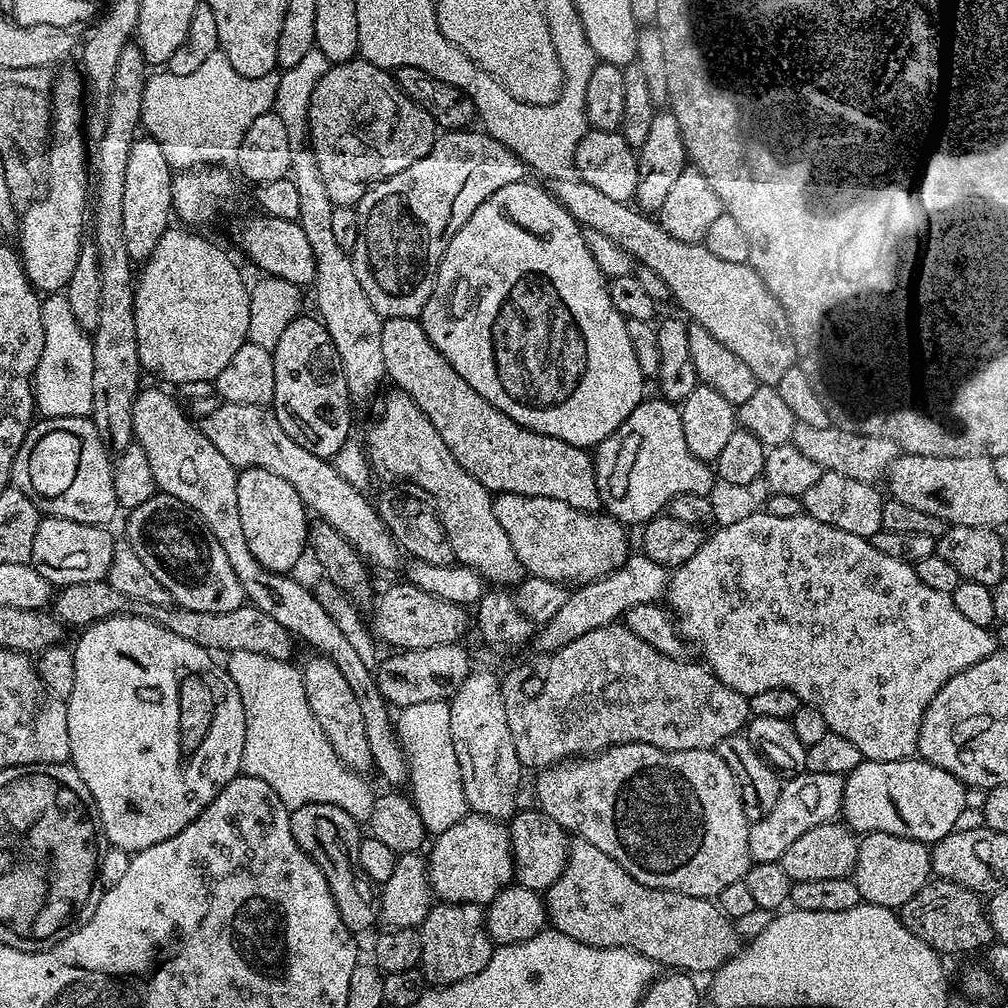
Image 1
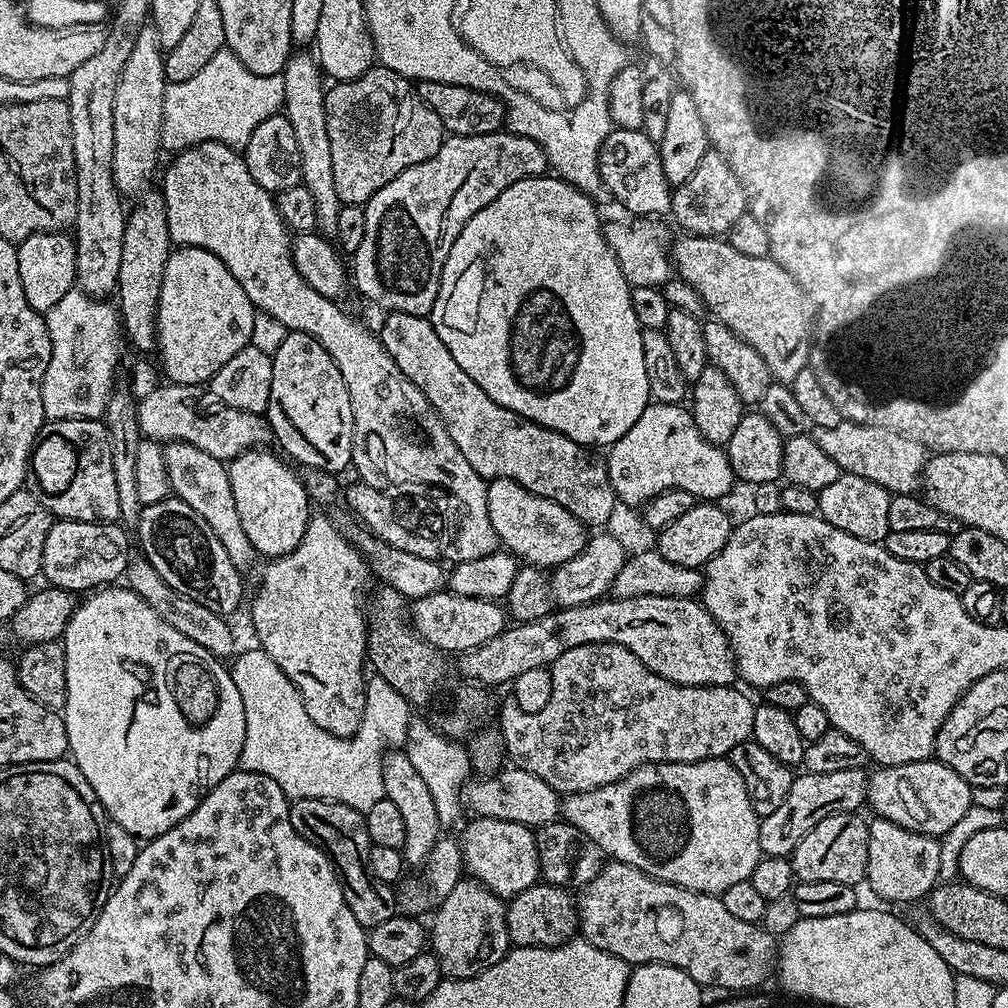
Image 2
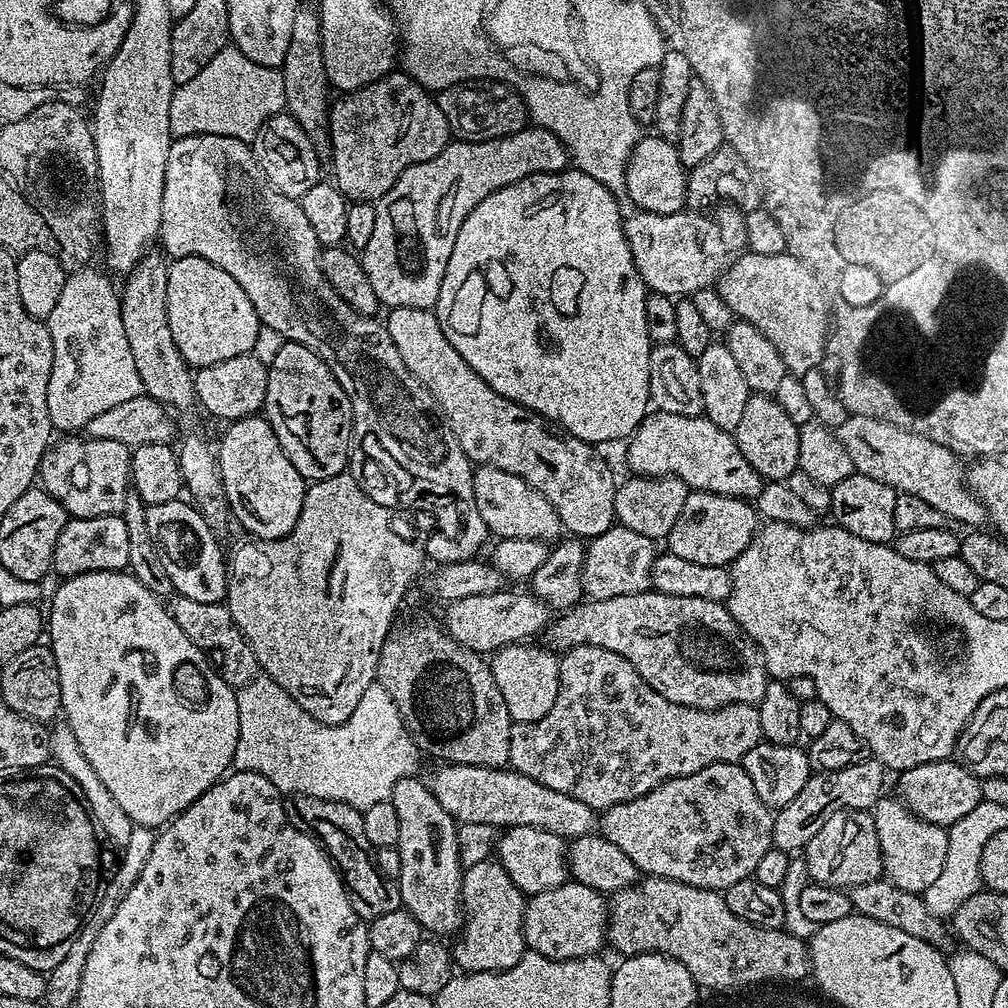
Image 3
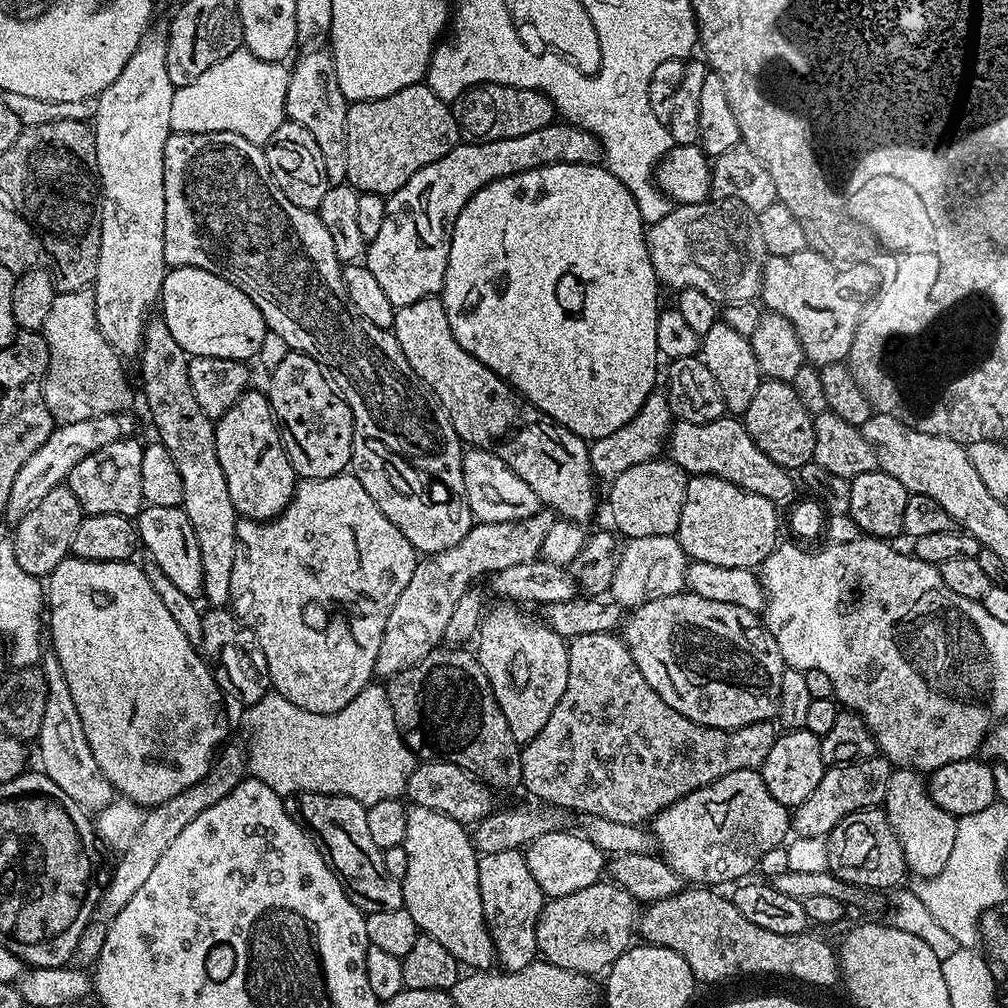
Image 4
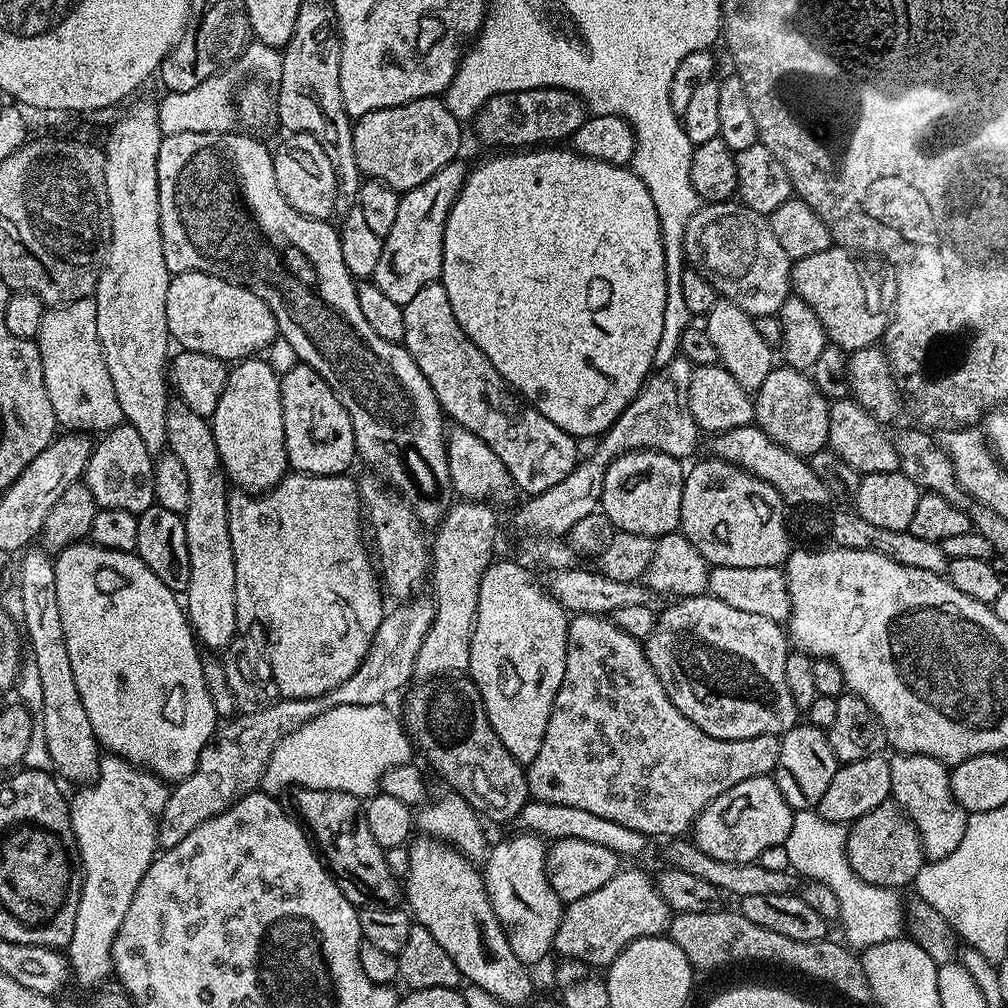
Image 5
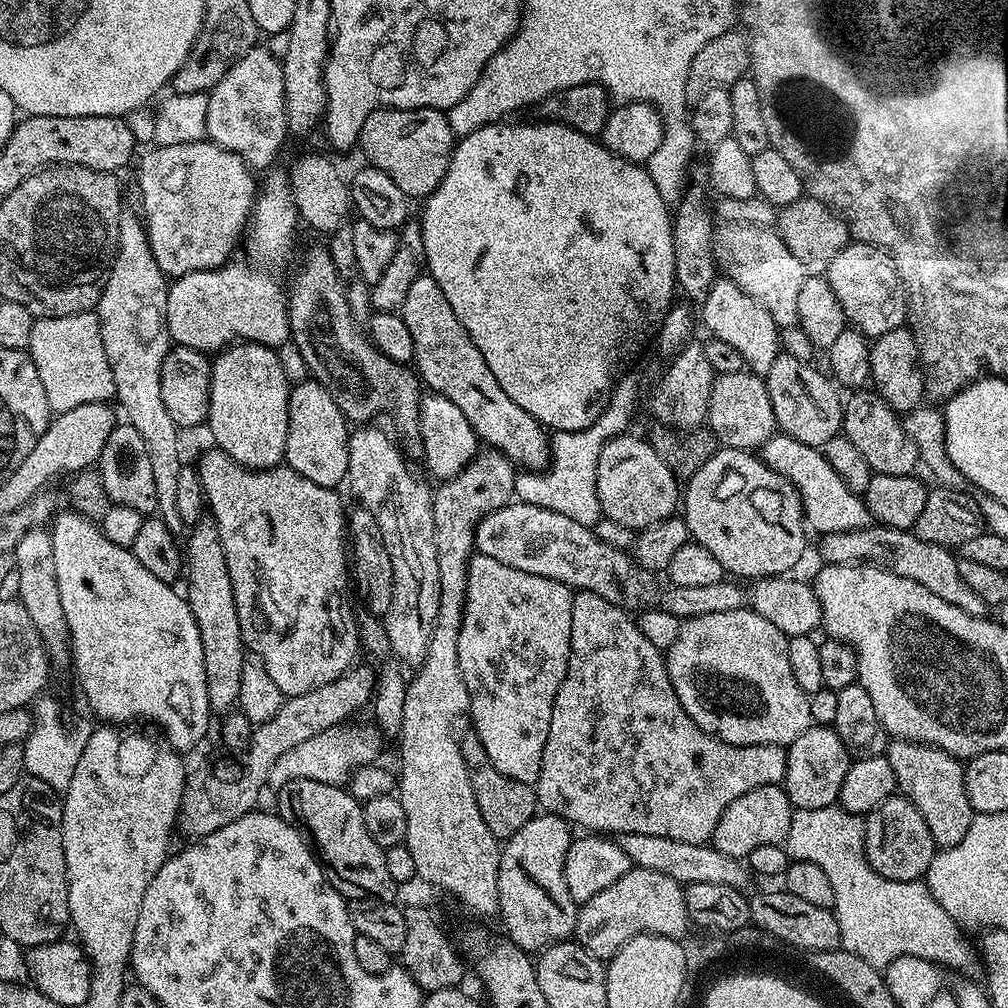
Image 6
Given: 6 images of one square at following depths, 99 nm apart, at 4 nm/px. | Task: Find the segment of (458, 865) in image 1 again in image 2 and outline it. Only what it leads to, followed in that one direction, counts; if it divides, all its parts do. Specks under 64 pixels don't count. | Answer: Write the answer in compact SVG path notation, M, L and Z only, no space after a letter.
M478 816L469 821L464 833L459 833L458 839L464 855L464 867L471 879L486 885L495 896L505 902L537 884L541 875L533 829L518 822L506 822L502 818Z

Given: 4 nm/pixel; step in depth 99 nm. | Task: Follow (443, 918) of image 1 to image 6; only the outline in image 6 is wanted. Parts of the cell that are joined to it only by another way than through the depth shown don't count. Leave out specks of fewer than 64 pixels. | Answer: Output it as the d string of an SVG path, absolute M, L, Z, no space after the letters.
M538 814L518 834L503 841L500 849L500 869L498 870L498 920L504 923L508 931L507 939L529 954L539 954L552 944L569 939L576 931L576 913L578 905L570 898L570 890L564 877L566 854L574 839L574 832L568 821L561 816Z

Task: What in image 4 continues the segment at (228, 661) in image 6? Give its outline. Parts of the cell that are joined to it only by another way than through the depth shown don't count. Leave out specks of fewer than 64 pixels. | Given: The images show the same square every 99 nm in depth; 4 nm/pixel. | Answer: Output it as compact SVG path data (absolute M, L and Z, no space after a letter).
M162 318L149 319L148 325L144 328L144 346L140 350L138 363L140 363L140 376L144 379L144 400L148 403L148 412L152 415L152 424L156 427L159 443L166 446L166 450L170 450L170 458L174 458L174 463L178 466L178 474L182 474L182 494L184 495L183 510L190 518L190 526L194 526L194 538L198 538L198 551L202 554L202 574L204 575L204 591L203 599L209 600L209 605L224 606L230 601L230 574L234 574L234 558L236 557L236 522L237 515L234 510L234 502L230 502L230 490L226 490L226 474L222 474L222 462L218 462L218 450L216 449L216 426L213 417L208 416L202 410L202 406L198 406L197 400L194 399L194 390L190 390L190 370L188 369L188 361L190 357L188 353L182 350L182 346L178 346L178 342L174 342L174 334L170 334L170 326L166 326L166 322Z

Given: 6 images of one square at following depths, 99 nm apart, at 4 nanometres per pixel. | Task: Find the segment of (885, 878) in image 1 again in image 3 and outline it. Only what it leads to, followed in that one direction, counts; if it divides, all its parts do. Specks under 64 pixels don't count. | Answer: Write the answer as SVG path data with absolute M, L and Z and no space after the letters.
M881 795L880 801L870 809L874 830L878 830L878 846L882 846L884 876L901 890L923 894L926 886L932 885L938 874L942 874L942 866L946 862L948 828L918 818L903 800L888 795Z

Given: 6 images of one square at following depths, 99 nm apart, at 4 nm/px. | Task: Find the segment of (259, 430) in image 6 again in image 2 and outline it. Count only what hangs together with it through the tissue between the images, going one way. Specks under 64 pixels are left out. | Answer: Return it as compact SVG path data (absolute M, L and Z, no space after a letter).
M251 448L248 452L238 454L227 461L227 466L230 491L234 493L234 506L238 506L238 518L242 521L242 530L246 530L246 538L250 538L250 546L254 546L254 550L261 557L275 558L290 554L290 550L294 550L298 542L302 542L302 534L306 534L306 526L310 519L310 501L303 479L299 475L296 477L287 468L289 465L275 451L268 451L272 450Z

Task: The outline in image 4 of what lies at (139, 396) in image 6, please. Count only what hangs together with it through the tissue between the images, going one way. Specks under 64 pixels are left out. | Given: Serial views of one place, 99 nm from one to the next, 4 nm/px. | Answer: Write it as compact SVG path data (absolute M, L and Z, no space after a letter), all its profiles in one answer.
M156 31L142 38L122 74L100 93L94 121L102 193L102 238L94 285L97 318L104 337L122 358L139 357L144 328L157 307L166 271L164 151L173 133L170 102L174 89L166 70L168 41L163 31Z

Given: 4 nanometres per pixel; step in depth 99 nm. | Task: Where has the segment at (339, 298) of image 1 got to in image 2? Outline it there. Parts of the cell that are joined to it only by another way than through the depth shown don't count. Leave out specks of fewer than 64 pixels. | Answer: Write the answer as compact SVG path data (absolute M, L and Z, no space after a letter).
M298 50L292 53L283 70L283 113L293 127L296 153L300 155L300 183L310 190L314 198L316 227L325 237L335 237L338 226L338 210L341 203L334 190L334 161L330 150L330 138L326 129L326 84L319 63L311 53Z

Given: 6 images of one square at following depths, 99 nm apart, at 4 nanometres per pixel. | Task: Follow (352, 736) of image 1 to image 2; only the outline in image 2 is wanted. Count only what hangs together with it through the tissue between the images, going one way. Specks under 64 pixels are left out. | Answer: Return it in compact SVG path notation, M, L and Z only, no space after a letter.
M316 515L309 519L306 534L302 534L302 542L298 542L298 546L294 550L290 550L290 554L269 559L265 564L268 565L260 572L260 581L256 584L256 597L252 600L252 628L256 631L257 638L260 639L257 640L259 647L264 649L267 656L274 658L274 662L278 664L282 674L286 674L286 678L290 678L290 682L298 690L298 694L306 706L306 714L310 714L310 718L314 718L314 722L318 722L318 726L322 726L322 730L326 730L335 736L351 737L358 730L366 711L366 703L364 704L364 668L366 672L368 622L366 608L362 601L366 596L364 587L368 584L368 576L370 580L370 565L355 543L349 540L341 529L340 532L336 529L336 524L330 517Z

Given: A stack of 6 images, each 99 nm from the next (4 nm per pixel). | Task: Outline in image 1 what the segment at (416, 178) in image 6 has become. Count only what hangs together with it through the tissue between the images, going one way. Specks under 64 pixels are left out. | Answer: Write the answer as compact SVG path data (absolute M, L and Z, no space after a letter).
M359 58L348 60L344 64L333 64L329 66L322 78L318 79L318 84L314 86L314 92L310 95L308 139L312 153L318 158L318 170L322 170L322 180L326 182L326 192L330 194L333 204L337 206L355 206L359 204L361 198L375 184L380 184L386 178L390 178L394 174L406 170L406 166L414 166L414 162L418 162L418 158L426 158L426 154L430 154L430 150L434 146L437 135L438 129L434 118L430 118L430 114L425 108L412 103L411 98L398 86L395 75L389 69L379 68Z

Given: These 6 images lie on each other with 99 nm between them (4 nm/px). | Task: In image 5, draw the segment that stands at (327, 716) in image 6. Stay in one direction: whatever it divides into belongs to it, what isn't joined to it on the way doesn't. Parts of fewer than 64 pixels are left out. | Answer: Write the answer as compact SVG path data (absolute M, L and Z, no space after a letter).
M423 594L401 603L393 612L391 609L378 626L370 642L370 650L366 658L362 658L358 670L354 670L354 674L350 674L350 678L346 678L342 686L334 686L334 690L324 696L305 700L280 698L262 710L246 712L221 723L216 733L206 742L196 769L169 791L158 830L159 847L166 849L178 846L178 842L182 842L182 838L186 838L190 830L225 812L247 792L257 791L278 742L283 736L289 736L294 730L298 730L298 726L328 708L384 704L387 696L394 695L399 688L407 689L408 679L411 681L416 671L422 638L426 638L426 630L430 630L435 609L435 603Z

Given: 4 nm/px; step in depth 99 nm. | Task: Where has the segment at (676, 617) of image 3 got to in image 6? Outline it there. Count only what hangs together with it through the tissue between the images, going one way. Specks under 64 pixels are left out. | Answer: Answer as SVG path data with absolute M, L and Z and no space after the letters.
M745 606L738 610L726 610L722 614L702 614L687 617L678 630L678 638L666 649L666 663L674 694L682 702L682 710L703 732L716 736L722 742L734 746L762 746L779 744L787 746L794 742L807 728L813 727L810 718L809 693L798 686L794 670L790 670L788 653L789 637L766 622L762 614Z

